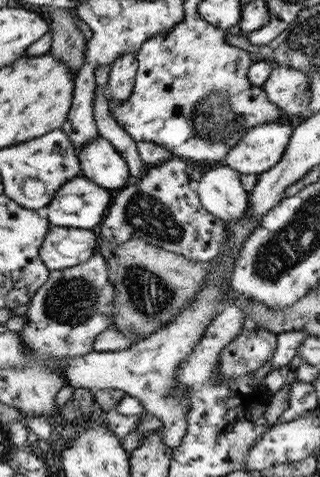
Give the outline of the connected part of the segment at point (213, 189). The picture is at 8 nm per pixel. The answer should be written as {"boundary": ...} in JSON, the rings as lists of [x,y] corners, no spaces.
{"boundary":[[[226,163],[211,167],[198,183],[201,203],[215,216],[234,221],[248,213],[248,192],[242,187],[240,173]]]}

